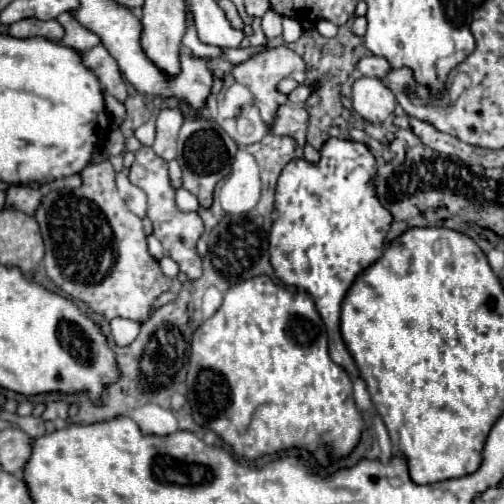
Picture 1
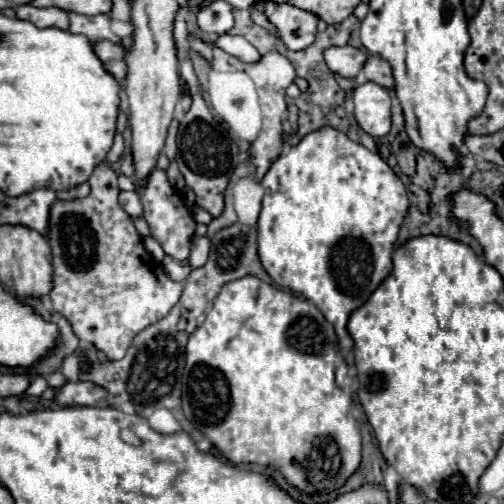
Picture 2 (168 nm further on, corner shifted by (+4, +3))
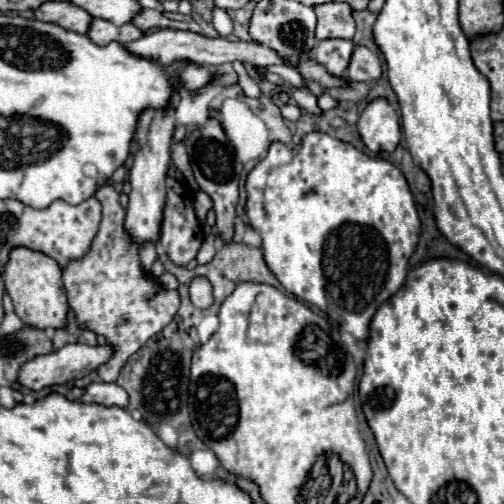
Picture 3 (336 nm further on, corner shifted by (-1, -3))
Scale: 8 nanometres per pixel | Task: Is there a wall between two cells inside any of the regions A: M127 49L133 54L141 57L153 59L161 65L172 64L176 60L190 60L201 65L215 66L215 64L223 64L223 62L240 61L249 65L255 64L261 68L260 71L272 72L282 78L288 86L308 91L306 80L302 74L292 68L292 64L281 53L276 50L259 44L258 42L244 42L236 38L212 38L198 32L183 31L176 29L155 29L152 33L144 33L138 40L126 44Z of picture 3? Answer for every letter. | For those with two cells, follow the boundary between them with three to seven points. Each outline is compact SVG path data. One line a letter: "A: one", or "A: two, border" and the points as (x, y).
A: two, border (290, 63), (274, 64), (263, 70)

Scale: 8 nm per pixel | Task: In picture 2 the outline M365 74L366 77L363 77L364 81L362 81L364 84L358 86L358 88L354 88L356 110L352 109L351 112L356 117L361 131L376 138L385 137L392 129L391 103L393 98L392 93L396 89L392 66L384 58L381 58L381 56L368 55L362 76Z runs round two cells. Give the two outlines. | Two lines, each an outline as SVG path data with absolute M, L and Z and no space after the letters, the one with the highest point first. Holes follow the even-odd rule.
M368 55L368 60L364 64L362 76L364 80L375 82L379 86L387 88L389 92L394 92L396 89L392 66L386 62L384 58L378 55Z
M367 80L362 82L364 83L362 86L354 88L354 104L356 104L356 110L351 110L352 115L356 117L361 131L376 138L385 137L392 129L391 103L393 94L387 88L379 86L375 82Z

